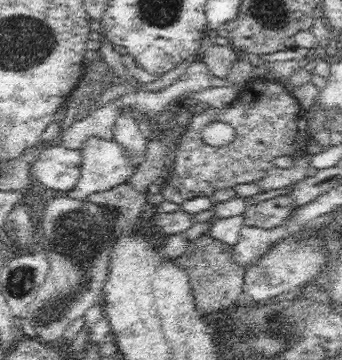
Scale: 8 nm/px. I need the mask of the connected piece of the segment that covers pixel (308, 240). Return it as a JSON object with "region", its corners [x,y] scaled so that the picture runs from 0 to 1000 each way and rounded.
{"region":[[[851,650],[825,669],[807,669],[807,681],[795,681],[749,731],[716,744],[711,811],[734,819],[749,842],[825,819],[912,783],[927,758],[942,753],[947,731],[953,731],[953,703],[942,686],[942,664],[918,664],[912,653],[874,658]]]}

